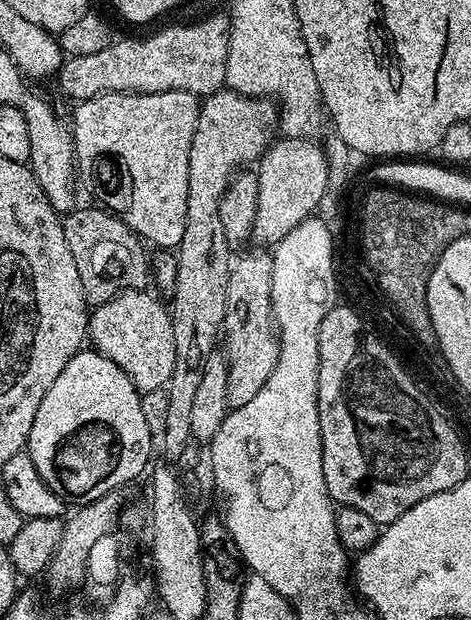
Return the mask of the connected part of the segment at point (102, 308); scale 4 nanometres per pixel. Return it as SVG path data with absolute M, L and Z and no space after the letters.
M146 290L121 292L108 302L97 305L88 316L89 343L94 343L91 345L100 354L104 354L104 358L116 362L116 366L120 366L120 370L124 370L124 374L128 374L128 378L138 388L139 393L167 387L172 378L176 355L171 309L165 303L162 305L156 297L149 296L148 293L149 291Z

